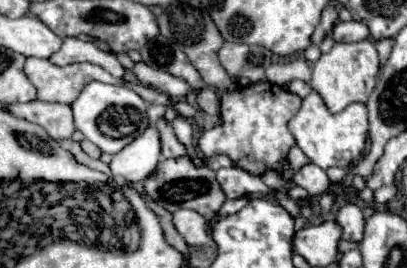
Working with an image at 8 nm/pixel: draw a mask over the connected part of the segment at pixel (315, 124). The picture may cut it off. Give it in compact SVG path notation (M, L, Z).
M312 91L308 97L302 99L300 111L288 123L290 133L296 139L296 145L304 151L304 155L318 167L342 167L348 169L362 157L366 137L368 137L368 111L364 103L352 103L344 111L332 115L328 113L322 97Z

